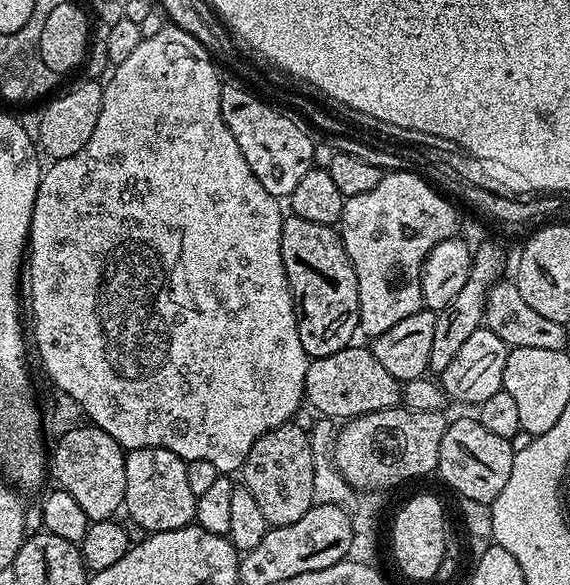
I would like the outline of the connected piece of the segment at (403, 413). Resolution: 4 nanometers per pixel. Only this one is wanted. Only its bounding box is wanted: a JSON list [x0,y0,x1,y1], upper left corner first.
[334,407,449,491]

